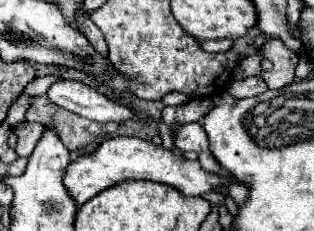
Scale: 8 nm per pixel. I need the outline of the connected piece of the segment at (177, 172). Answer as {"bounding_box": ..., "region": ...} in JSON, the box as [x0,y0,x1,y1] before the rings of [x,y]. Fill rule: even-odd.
{"bounding_box":[64,136,236,206],"region":[[[128,136],[104,140],[96,148],[96,152],[72,162],[64,176],[64,184],[66,184],[68,192],[72,194],[72,198],[78,202],[78,206],[92,200],[102,190],[112,188],[126,180],[160,182],[160,184],[176,188],[178,192],[182,192],[186,196],[202,196],[206,192],[212,192],[216,188],[224,188],[224,186],[236,182],[236,178],[232,178],[232,176],[218,176],[218,174],[204,172],[200,162],[184,160],[184,158],[176,156],[174,152],[166,150],[164,146],[154,146],[152,142],[146,142],[140,138],[128,138]]]}

